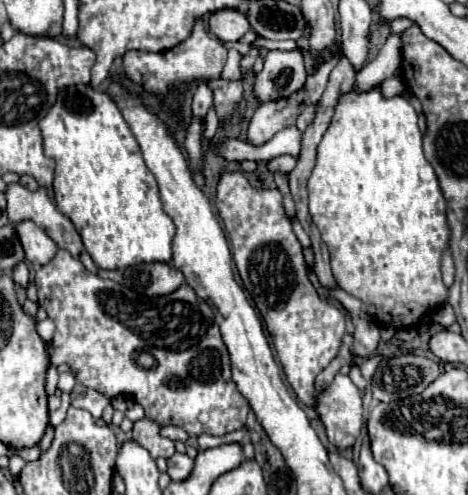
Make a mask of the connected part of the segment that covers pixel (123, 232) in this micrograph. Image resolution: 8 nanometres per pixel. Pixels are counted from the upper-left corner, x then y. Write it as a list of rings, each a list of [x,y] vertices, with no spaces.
[[[74,85],[58,93],[58,101],[50,113],[40,121],[44,137],[44,153],[56,161],[56,207],[74,223],[82,243],[100,269],[126,269],[138,263],[162,261],[170,263],[170,243],[174,237],[174,223],[162,209],[158,185],[154,175],[146,169],[138,143],[130,133],[120,109],[108,93],[100,93],[90,85]]]

